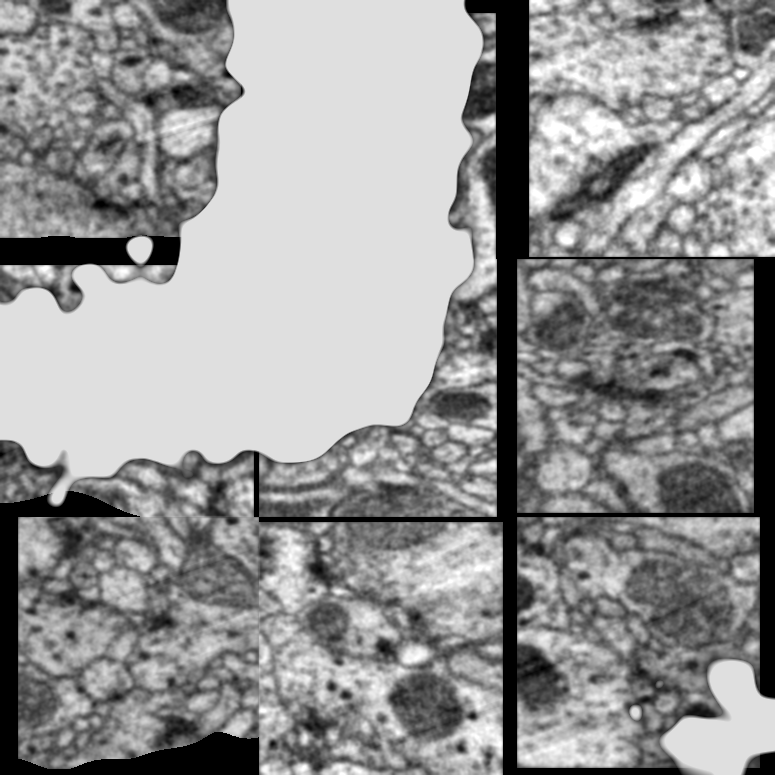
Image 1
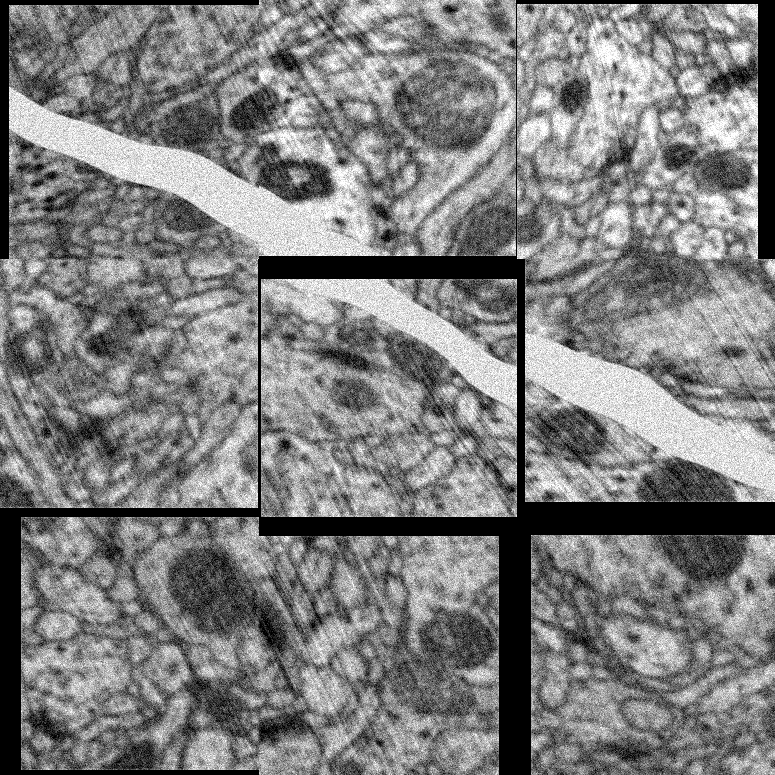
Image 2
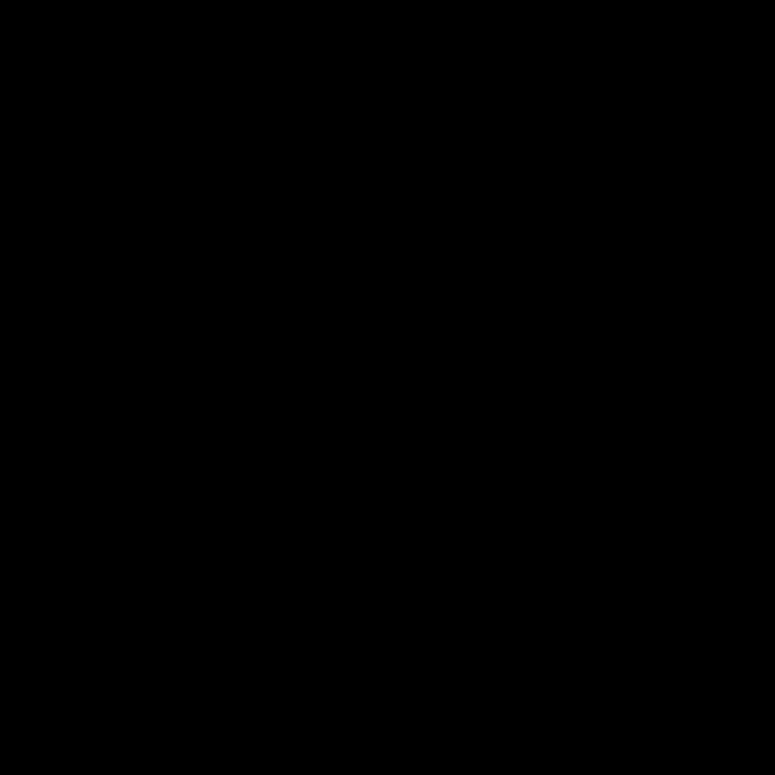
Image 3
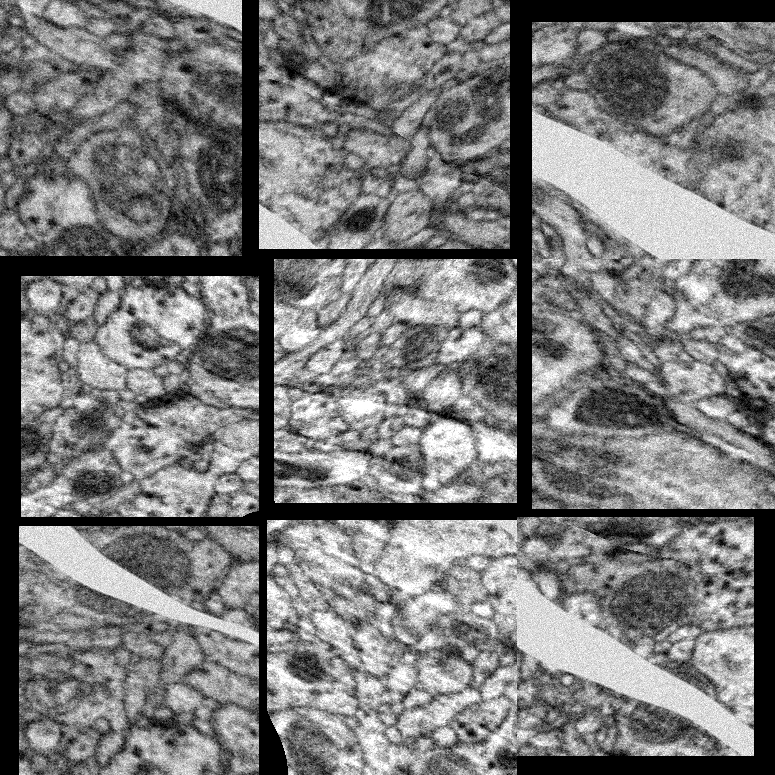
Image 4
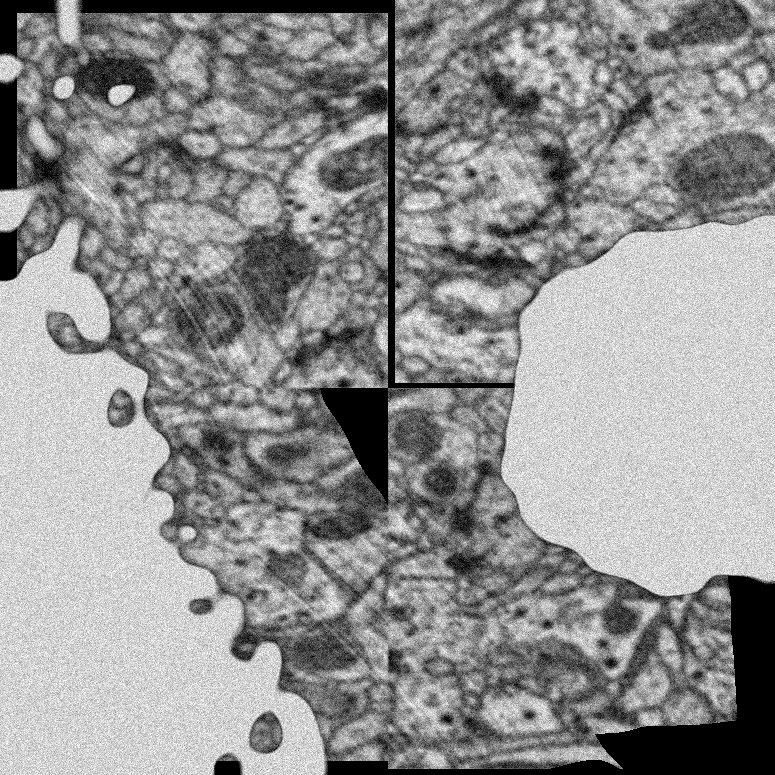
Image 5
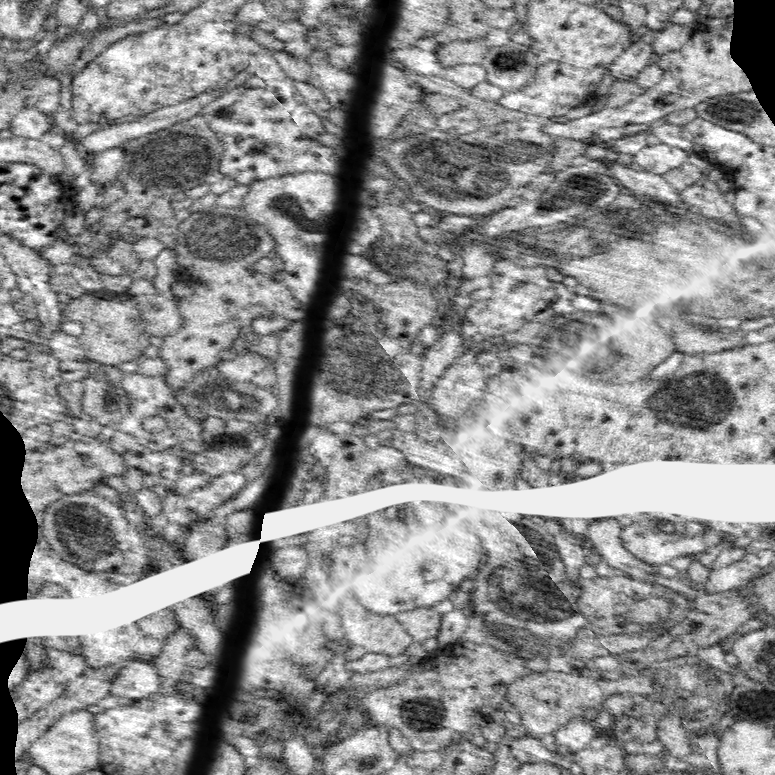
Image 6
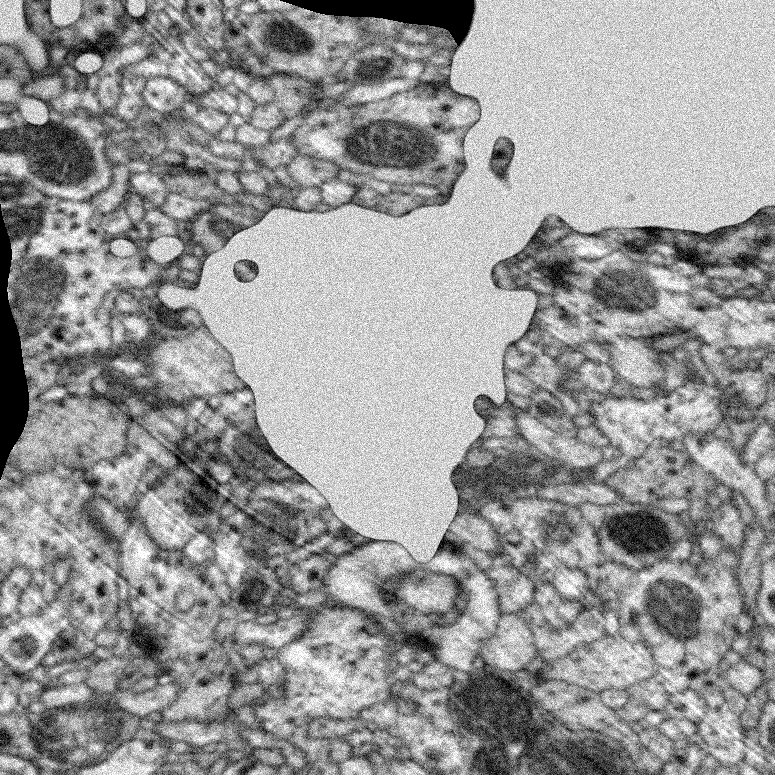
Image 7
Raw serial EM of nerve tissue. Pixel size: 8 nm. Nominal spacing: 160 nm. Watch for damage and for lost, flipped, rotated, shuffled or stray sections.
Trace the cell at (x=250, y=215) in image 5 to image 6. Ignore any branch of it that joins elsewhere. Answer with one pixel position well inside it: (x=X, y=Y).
(x=380, y=633)

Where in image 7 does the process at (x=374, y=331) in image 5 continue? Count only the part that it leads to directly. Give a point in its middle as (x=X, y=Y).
(x=357, y=773)

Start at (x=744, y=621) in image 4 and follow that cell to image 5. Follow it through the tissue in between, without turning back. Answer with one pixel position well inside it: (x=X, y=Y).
(x=535, y=59)

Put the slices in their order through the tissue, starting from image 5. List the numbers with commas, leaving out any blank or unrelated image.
5, 7, 4, 6, 2, 1

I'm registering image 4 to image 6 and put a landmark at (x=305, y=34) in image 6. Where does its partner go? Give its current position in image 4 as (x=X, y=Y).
(x=290, y=7)

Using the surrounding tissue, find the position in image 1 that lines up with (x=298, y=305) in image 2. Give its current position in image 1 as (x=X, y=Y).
(x=574, y=762)

